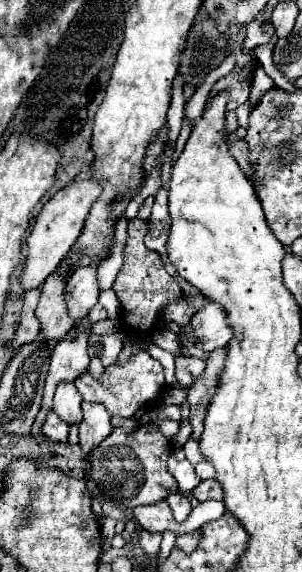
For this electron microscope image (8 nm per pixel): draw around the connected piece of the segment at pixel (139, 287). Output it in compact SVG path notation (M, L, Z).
M130 219L128 221L128 239L124 245L124 265L118 271L118 277L114 281L114 293L118 295L122 303L122 323L134 331L134 333L148 333L156 329L160 323L160 309L168 301L182 299L182 291L178 283L166 273L158 253L146 249L144 235L148 233L148 223L144 219Z

